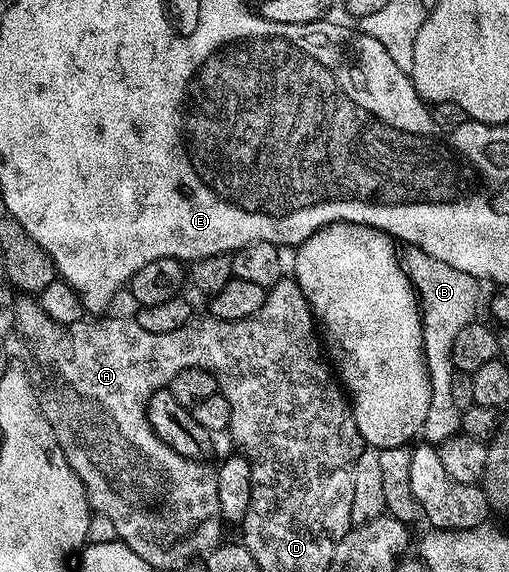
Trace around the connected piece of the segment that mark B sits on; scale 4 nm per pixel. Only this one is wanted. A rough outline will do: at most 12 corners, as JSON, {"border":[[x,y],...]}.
{"border":[[418,248],[402,263],[416,289],[430,400],[422,436],[461,431],[450,382],[458,330],[478,281]]}

